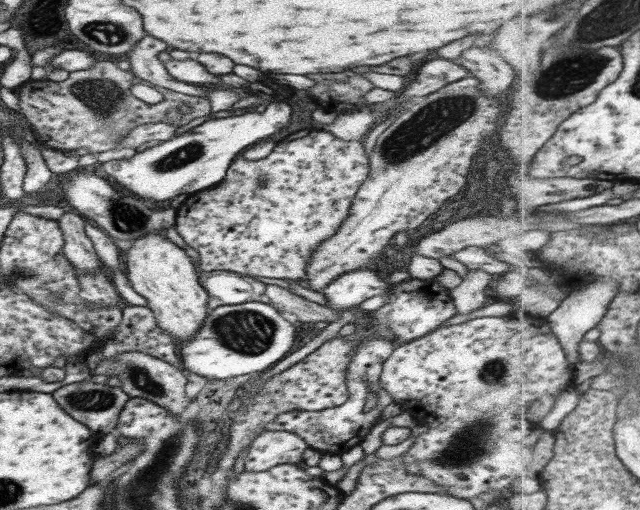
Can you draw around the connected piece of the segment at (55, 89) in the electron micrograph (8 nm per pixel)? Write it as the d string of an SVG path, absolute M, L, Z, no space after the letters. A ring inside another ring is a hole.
M109 60L95 62L89 69L72 71L67 79L53 82L47 79L30 79L17 89L18 107L30 128L37 133L35 143L65 153L74 153L84 148L93 155L121 148L121 139L132 128L157 121L179 121L183 116L179 106L185 105L191 111L185 119L191 121L210 114L210 104L205 97L193 97L175 93L175 103L147 105L131 95L131 85L142 83L127 71L117 68L116 62Z

